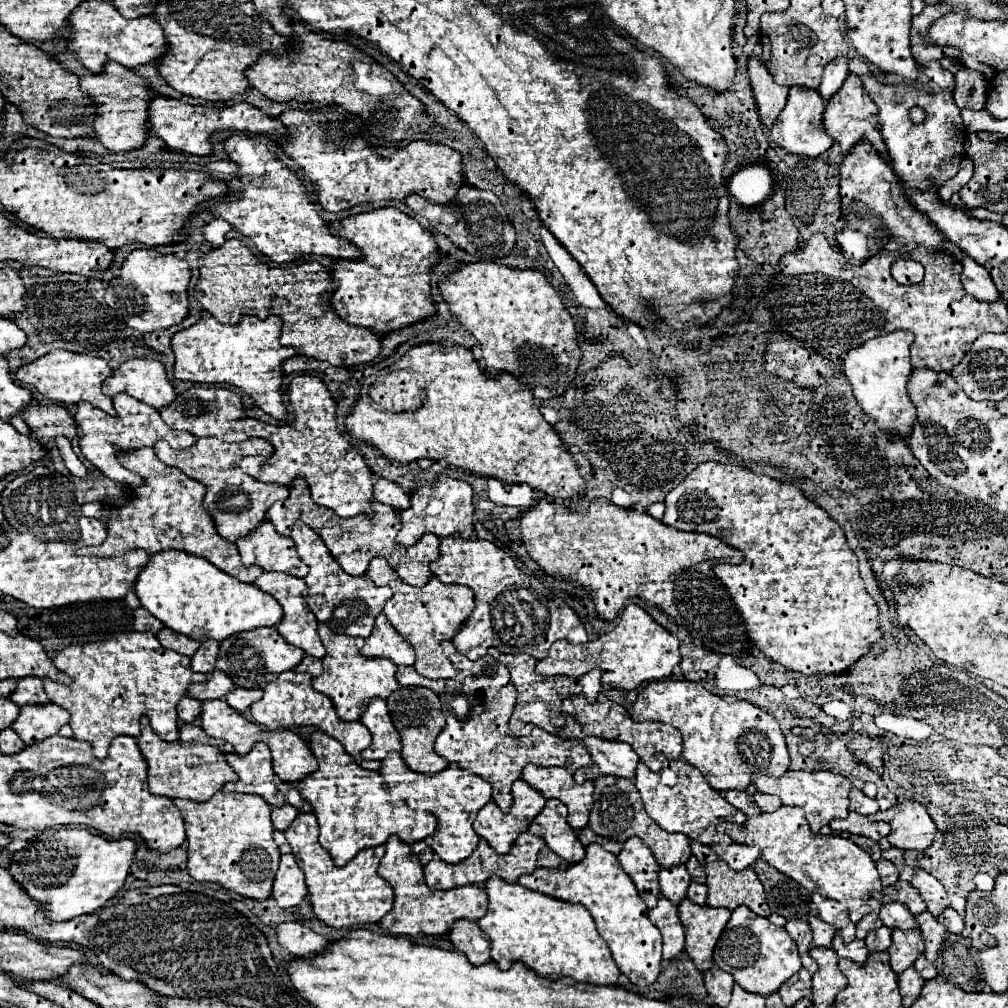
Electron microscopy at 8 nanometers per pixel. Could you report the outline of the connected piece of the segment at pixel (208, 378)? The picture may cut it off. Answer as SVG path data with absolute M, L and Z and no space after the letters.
M213 316L201 318L195 326L181 330L173 336L171 346L175 352L173 374L177 380L187 380L195 384L223 384L241 388L249 394L255 404L277 420L287 418L287 408L279 396L283 384L281 364L293 358L297 352L293 348L283 348L279 344L283 320L279 316L269 316L265 320L257 316L247 316L235 326L217 322Z

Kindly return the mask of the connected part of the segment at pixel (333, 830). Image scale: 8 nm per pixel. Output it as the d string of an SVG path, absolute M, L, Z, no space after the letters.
M315 732L311 736L309 748L319 762L319 770L307 780L301 780L297 790L313 806L321 828L319 842L331 854L335 866L347 864L363 848L385 844L393 834L405 844L415 844L433 836L437 818L429 812L411 810L403 800L393 798L385 786L383 776L379 772L361 768L347 752L343 752L335 738Z

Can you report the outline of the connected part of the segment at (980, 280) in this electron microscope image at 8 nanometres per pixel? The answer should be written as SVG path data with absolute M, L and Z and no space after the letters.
M965 256L961 264L963 264L961 282L971 296L975 296L979 300L987 300L987 302L999 298L999 292L991 280L991 274L981 264L977 264L969 256Z

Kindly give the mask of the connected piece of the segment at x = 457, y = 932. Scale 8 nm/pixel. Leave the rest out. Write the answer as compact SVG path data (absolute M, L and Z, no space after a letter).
M457 920L453 930L449 932L449 940L453 942L455 950L463 952L473 966L491 962L489 940L485 938L485 932L477 926L477 922Z

